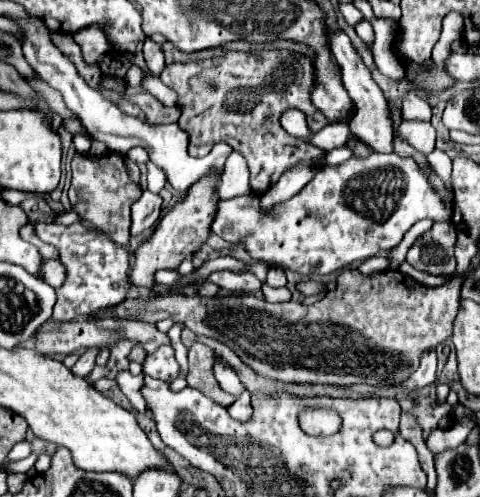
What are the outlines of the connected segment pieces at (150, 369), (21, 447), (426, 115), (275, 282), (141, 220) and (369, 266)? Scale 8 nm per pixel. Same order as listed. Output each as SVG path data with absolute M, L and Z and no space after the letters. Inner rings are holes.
M161 346L157 352L151 354L151 358L145 358L143 362L143 372L145 376L163 380L163 382L171 382L179 376L181 368L175 360L175 352L171 346Z
M23 440L23 442L19 442L19 444L13 446L13 450L7 454L7 460L11 460L11 462L23 460L23 458L27 458L29 454L31 454L31 446L29 446L27 440Z
M415 92L403 94L403 120L431 120L431 106Z
M277 266L269 267L267 272L267 284L271 287L284 287L287 284L285 271Z
M143 190L143 196L131 206L131 236L151 230L161 216L161 196Z
M375 256L375 258L371 258L371 260L367 260L367 262L363 262L363 264L359 266L359 270L361 270L363 274L381 272L381 270L387 270L387 268L389 268L389 260L387 260L385 256Z

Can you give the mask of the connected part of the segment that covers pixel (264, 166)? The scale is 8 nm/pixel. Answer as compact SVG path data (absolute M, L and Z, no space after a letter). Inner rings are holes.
M279 50L255 54L255 58L257 66L251 70L243 70L243 52L227 52L199 62L173 62L161 72L161 82L179 94L179 126L191 136L189 154L205 156L217 142L231 144L249 164L251 194L263 196L267 188L291 168L291 156L303 144L303 140L281 128L279 116L295 106L307 116L307 124L313 132L329 122L309 100L309 90L313 88L315 78L313 58L309 60L303 54L285 54ZM245 88L257 88L259 92L255 94L261 96L243 96L247 94Z

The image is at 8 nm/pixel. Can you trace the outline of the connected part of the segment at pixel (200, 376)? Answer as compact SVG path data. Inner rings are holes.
M195 342L189 348L189 372L187 372L187 384L197 390L221 390L213 376L213 362L215 362L215 352L207 348L205 344Z

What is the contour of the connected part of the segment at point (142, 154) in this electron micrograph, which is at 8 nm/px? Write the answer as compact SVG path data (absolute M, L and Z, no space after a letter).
M135 146L127 152L127 158L131 160L131 162L135 162L137 166L141 166L141 164L147 164L149 162L149 156L147 151L140 146Z

